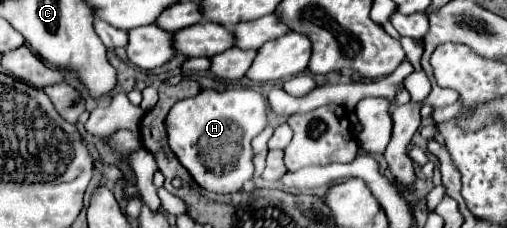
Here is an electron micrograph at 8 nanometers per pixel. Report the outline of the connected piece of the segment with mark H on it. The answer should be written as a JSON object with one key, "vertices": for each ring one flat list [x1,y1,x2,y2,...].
{"vertices":[[227,88,227,90,201,90,195,98,179,100,169,116,167,116,167,136,169,146,179,158,179,162,189,170,193,180,215,194,231,194,241,190,243,182,253,176,253,154,251,154,251,140,265,128,267,124,267,100,251,90,251,88]]}

